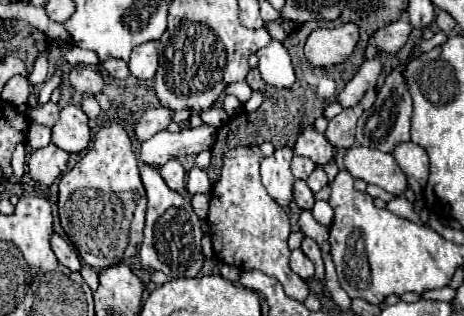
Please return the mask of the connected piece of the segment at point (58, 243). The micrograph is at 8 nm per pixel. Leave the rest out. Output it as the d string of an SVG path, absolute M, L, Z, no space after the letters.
M55 233L51 237L51 247L53 247L53 253L57 255L59 263L63 263L65 267L69 267L71 271L81 271L81 261L79 261L75 249L61 235Z

